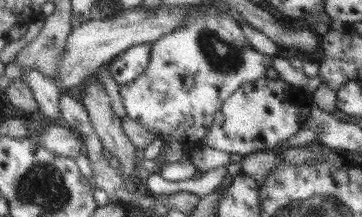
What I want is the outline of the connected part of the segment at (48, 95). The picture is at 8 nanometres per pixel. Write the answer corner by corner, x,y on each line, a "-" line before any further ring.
36,68
25,69
23,73
25,75
22,79
28,84
34,99
38,102
40,113
50,123
56,123
58,121
58,98
62,93
59,84

